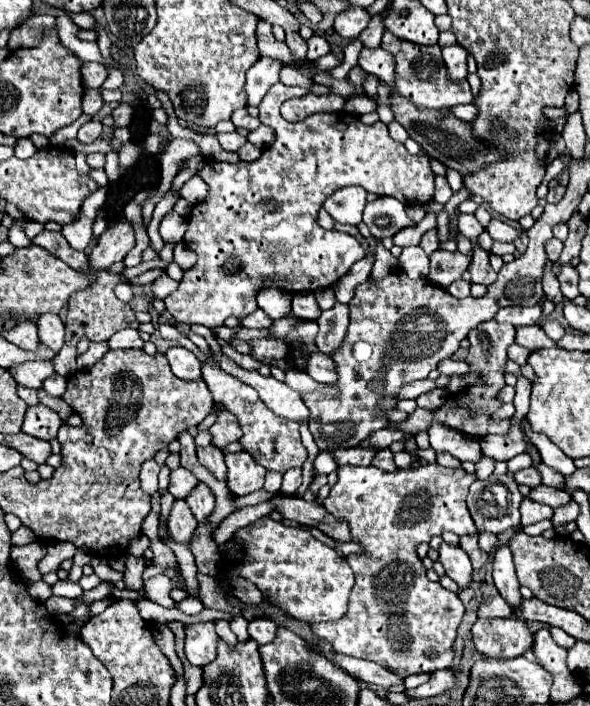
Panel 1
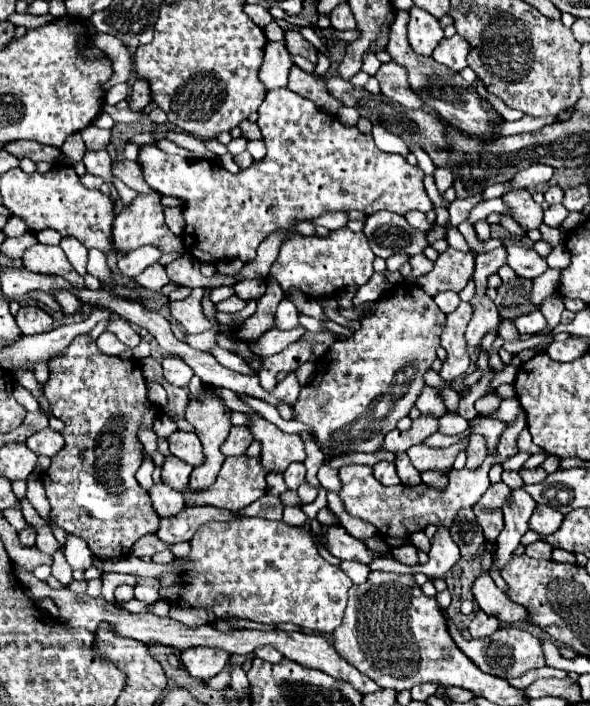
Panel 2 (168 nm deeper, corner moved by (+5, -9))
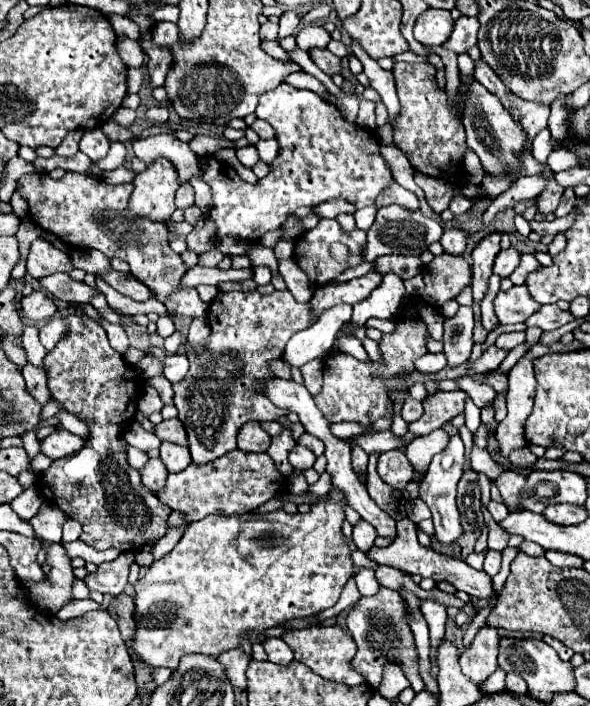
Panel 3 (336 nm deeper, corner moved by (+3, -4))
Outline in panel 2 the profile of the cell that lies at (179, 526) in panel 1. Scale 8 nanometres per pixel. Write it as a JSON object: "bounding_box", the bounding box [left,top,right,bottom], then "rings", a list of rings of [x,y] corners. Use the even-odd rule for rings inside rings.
{"bounding_box":[150,484,184,518],"rings":[[[154,484],[150,490],[150,498],[154,510],[160,518],[174,518],[184,510],[184,496],[182,492],[174,492],[166,484]]]}

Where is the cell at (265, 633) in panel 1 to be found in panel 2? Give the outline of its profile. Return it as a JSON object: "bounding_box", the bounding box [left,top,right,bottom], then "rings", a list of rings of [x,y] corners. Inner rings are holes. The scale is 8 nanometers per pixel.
{"bounding_box":[254,646,284,664],"rings":[[[270,646],[256,648],[256,650],[254,650],[254,656],[256,656],[256,658],[262,658],[262,660],[266,660],[266,662],[272,662],[272,664],[284,658],[276,648],[270,648]]]}

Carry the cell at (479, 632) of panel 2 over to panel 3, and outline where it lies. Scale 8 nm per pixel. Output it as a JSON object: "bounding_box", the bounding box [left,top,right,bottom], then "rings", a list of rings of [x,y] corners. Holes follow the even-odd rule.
{"bounding_box":[460,627,498,687],"rings":[[[484,627],[476,635],[476,641],[472,641],[472,647],[460,657],[462,673],[478,687],[498,669],[498,641],[498,631]]]}

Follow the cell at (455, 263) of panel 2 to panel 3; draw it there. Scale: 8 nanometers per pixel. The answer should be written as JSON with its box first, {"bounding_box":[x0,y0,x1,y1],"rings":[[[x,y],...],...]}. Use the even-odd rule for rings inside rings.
{"bounding_box":[424,253,470,307],"rings":[[[442,253],[434,257],[430,265],[424,267],[424,299],[434,305],[442,307],[448,299],[454,299],[466,285],[470,285],[470,265],[464,257],[454,257]]]}

